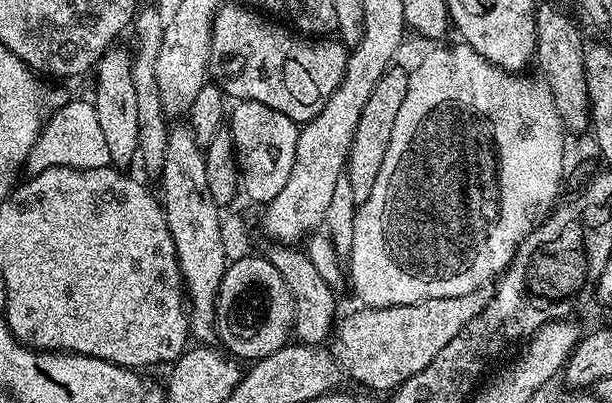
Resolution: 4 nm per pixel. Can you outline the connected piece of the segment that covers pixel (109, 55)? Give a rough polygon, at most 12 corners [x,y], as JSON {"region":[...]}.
{"region":[[113,46],[94,69],[109,158],[137,159],[132,52]]}

